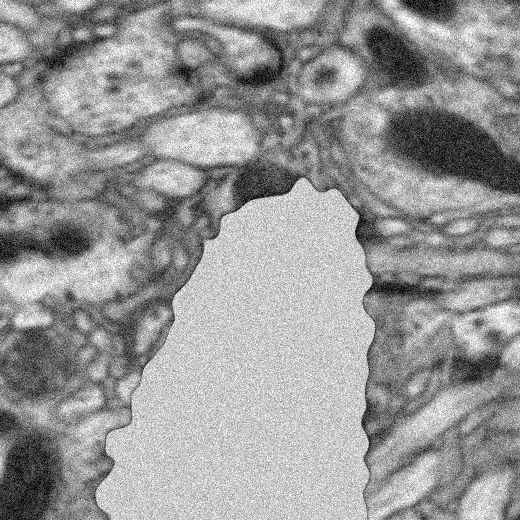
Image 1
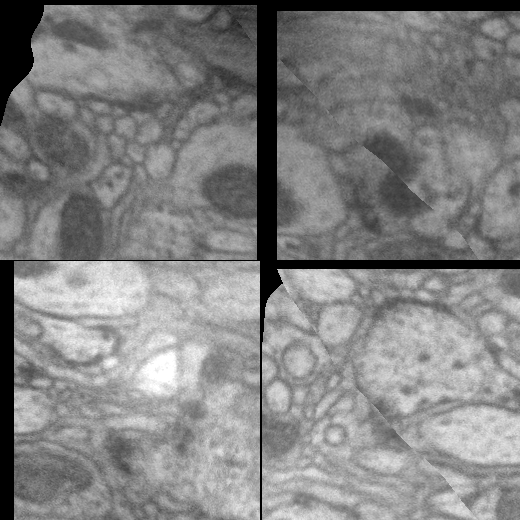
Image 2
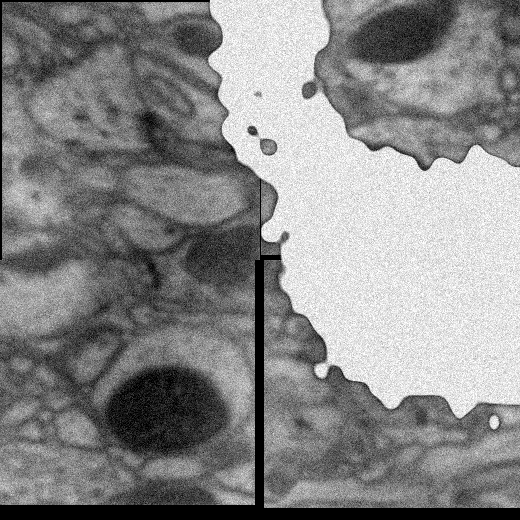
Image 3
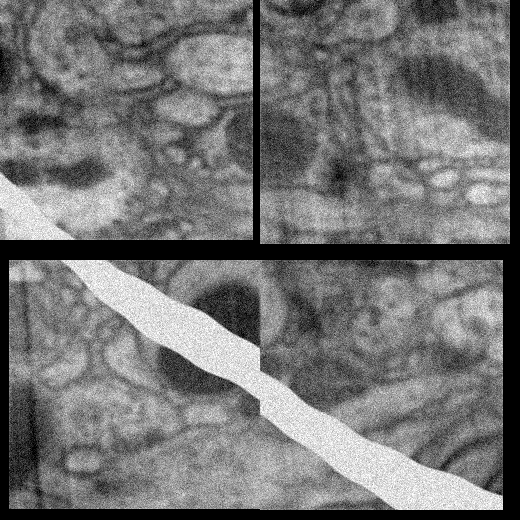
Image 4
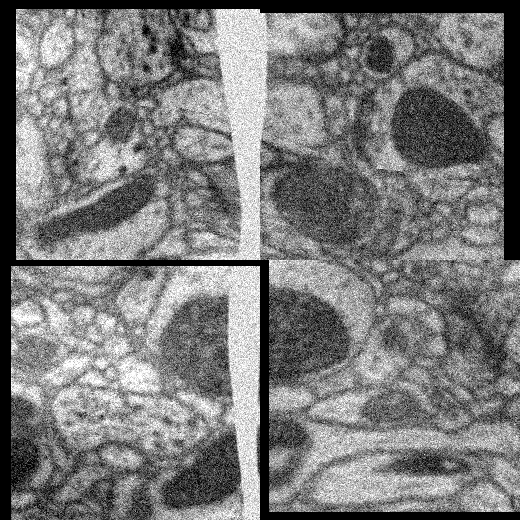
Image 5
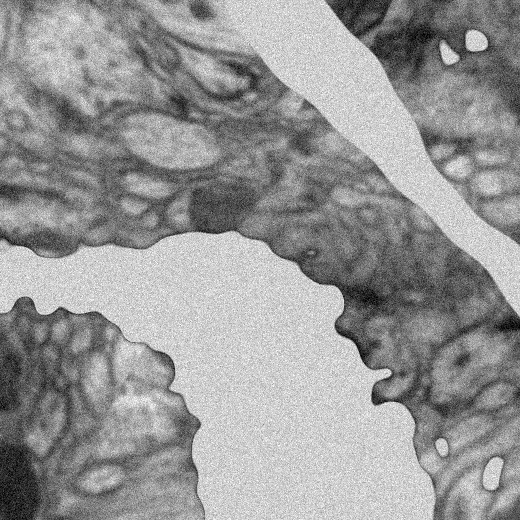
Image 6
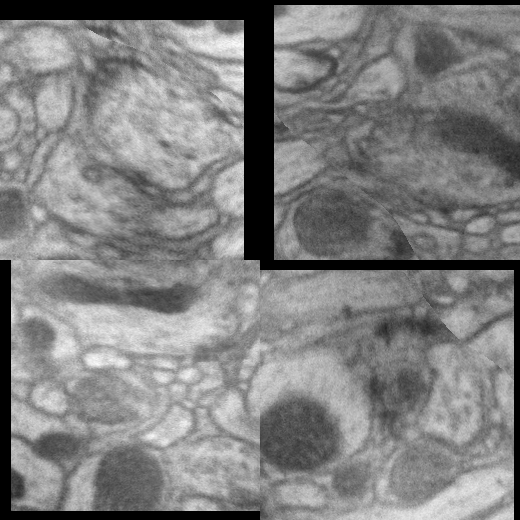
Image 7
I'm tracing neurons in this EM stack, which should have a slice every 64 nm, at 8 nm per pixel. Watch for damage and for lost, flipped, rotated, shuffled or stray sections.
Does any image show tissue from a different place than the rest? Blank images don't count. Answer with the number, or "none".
none

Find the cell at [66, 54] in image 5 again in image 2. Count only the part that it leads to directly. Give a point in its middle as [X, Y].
[338, 323]

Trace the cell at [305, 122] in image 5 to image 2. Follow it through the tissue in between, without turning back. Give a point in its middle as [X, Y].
[482, 435]

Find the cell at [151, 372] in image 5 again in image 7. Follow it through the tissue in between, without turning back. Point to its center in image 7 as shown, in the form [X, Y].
[230, 413]

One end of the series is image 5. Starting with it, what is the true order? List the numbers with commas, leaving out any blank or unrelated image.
5, 3, 1, 4, 7, 6, 2

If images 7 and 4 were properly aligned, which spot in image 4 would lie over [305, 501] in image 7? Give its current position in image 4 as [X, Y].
[206, 420]

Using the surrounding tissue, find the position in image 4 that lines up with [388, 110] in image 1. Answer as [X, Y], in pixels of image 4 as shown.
[395, 55]

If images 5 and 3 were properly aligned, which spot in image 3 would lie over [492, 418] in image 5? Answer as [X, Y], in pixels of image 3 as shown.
[407, 470]

